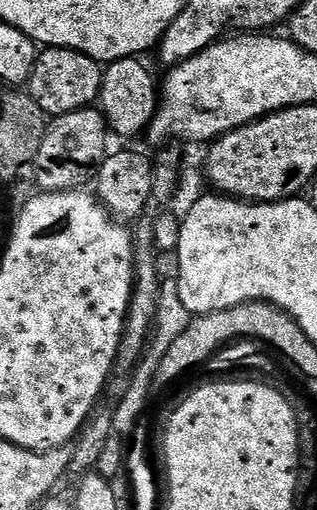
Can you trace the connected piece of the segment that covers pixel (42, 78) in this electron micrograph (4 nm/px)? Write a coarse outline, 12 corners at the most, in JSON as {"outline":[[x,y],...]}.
{"outline":[[79,51],[38,52],[26,94],[44,116],[91,107],[104,68]]}

